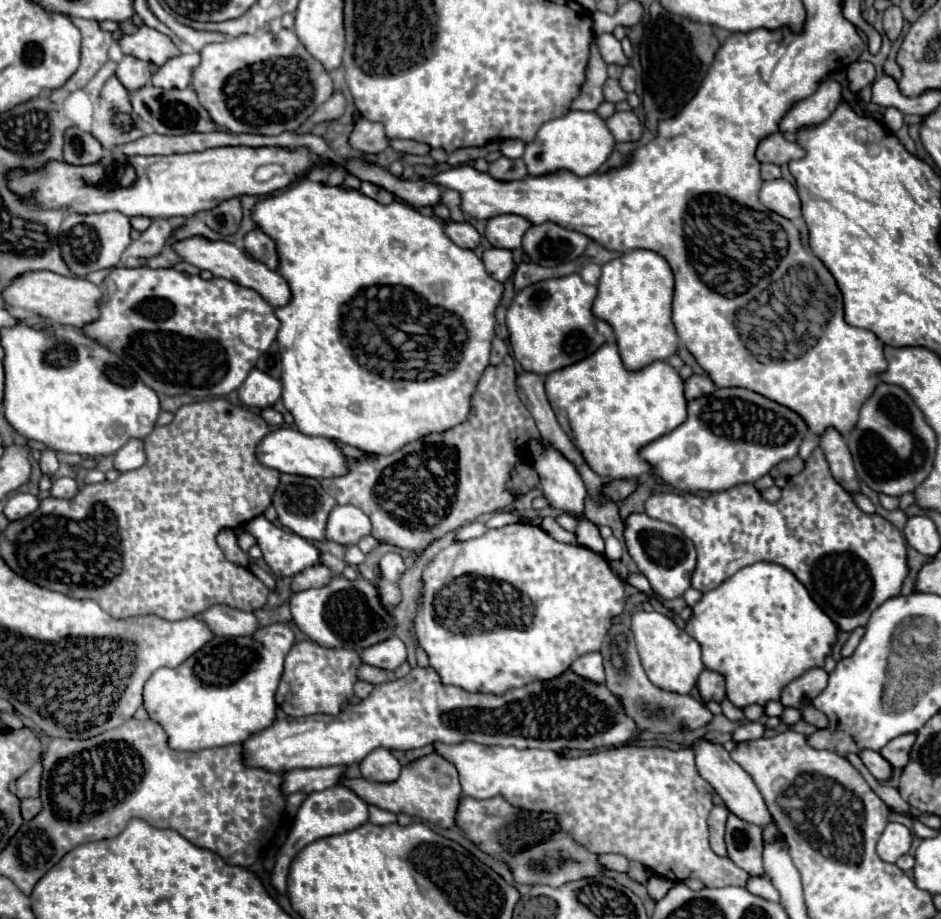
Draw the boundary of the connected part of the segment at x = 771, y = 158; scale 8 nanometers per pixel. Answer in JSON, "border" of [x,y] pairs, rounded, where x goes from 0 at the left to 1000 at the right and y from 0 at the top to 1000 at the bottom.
{"border":[[[824,144],[824,146],[817,146],[813,148],[807,159],[804,159],[804,165],[802,165],[802,172],[807,176],[819,176],[819,178],[836,178],[838,174],[847,174],[853,170],[853,163],[845,157],[845,155],[838,155],[832,150],[832,146]]]}

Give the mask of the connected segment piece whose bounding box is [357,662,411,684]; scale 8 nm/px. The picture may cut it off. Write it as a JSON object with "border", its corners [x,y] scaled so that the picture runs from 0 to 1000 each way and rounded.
{"border":[[[428,720],[422,729],[405,729],[405,727],[399,727],[399,725],[392,725],[392,723],[384,723],[379,738],[394,742],[394,744],[405,744],[405,742],[416,742],[416,740],[428,738],[435,729],[437,729],[437,725],[433,720]]]}

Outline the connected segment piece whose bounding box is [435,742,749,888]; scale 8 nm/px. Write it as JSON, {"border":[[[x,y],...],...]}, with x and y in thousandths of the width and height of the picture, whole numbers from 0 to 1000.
{"border":[[[492,807],[486,812],[462,810],[462,816],[486,834],[494,866],[509,871],[535,866],[547,879],[586,884],[596,892],[596,901],[626,927],[660,929],[666,936],[681,938],[698,953],[715,960],[739,955],[747,960],[749,966],[792,964],[796,958],[796,951],[781,942],[777,934],[762,931],[753,923],[751,888],[758,879],[758,857],[743,844],[734,814],[711,816],[664,810],[617,825],[598,825],[588,816],[549,816],[543,812],[513,812],[505,807]]]}

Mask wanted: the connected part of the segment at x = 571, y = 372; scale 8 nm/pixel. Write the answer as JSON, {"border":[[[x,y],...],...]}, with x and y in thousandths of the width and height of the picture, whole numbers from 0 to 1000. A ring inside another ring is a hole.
{"border":[[[651,372],[641,374],[632,385],[628,385],[626,390],[613,396],[586,405],[579,411],[579,424],[581,424],[581,435],[586,437],[586,444],[590,446],[596,466],[603,470],[609,483],[620,492],[628,511],[649,522],[671,522],[690,514],[692,505],[688,505],[679,496],[679,490],[690,481],[702,477],[705,472],[711,472],[730,455],[726,413],[719,407],[719,403],[709,394],[694,394],[677,405],[671,405],[662,398],[658,381]]]}

